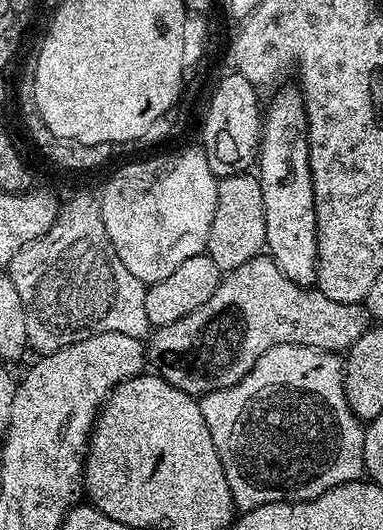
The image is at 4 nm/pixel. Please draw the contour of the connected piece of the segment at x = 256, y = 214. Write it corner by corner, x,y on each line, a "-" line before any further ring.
257,175
223,176
218,180
218,201
205,251
219,270
233,270
255,259
266,248
264,198

